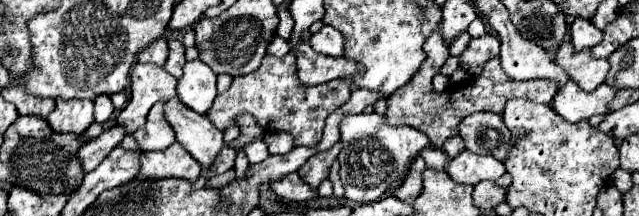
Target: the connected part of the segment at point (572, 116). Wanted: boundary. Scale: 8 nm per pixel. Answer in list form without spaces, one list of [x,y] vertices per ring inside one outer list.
[[[568,81],[564,85],[564,89],[560,89],[556,93],[556,97],[552,99],[550,105],[568,123],[578,123],[578,121],[590,119],[592,115],[606,115],[606,113],[610,113],[608,105],[610,105],[612,97],[616,97],[616,93],[618,93],[618,89],[610,87],[606,83],[600,85],[592,93],[586,93],[574,81]]]

